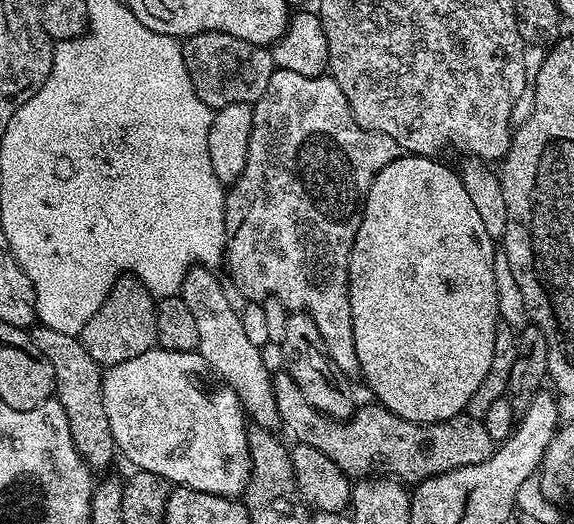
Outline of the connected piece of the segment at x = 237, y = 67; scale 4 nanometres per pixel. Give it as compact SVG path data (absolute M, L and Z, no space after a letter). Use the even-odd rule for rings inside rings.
M206 31L188 35L182 40L185 69L189 69L189 81L197 89L197 97L205 105L218 109L225 105L253 105L269 89L269 77L277 70L270 50L262 43L241 41L220 31Z

